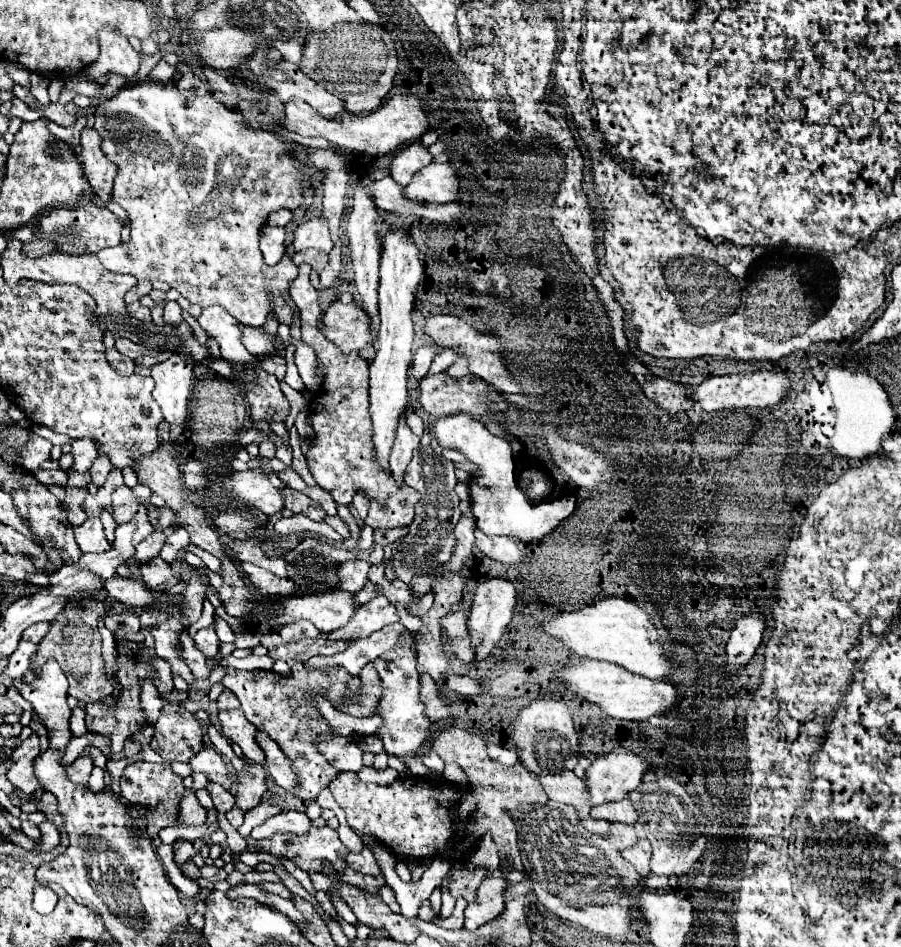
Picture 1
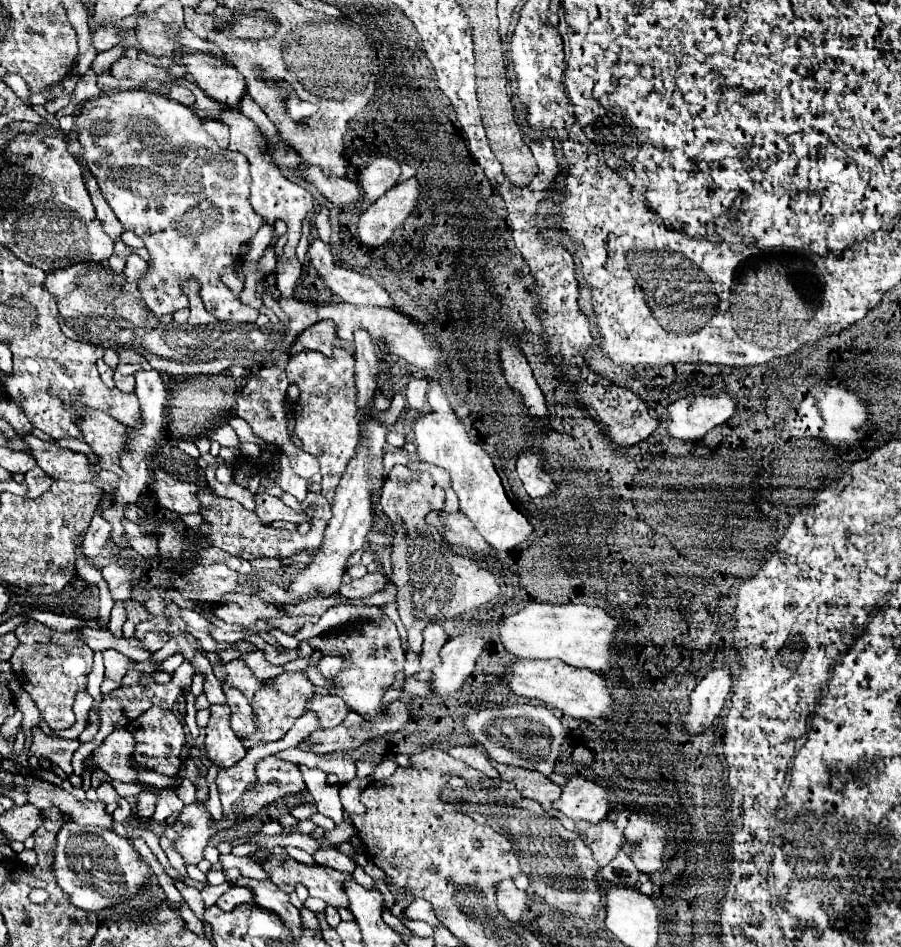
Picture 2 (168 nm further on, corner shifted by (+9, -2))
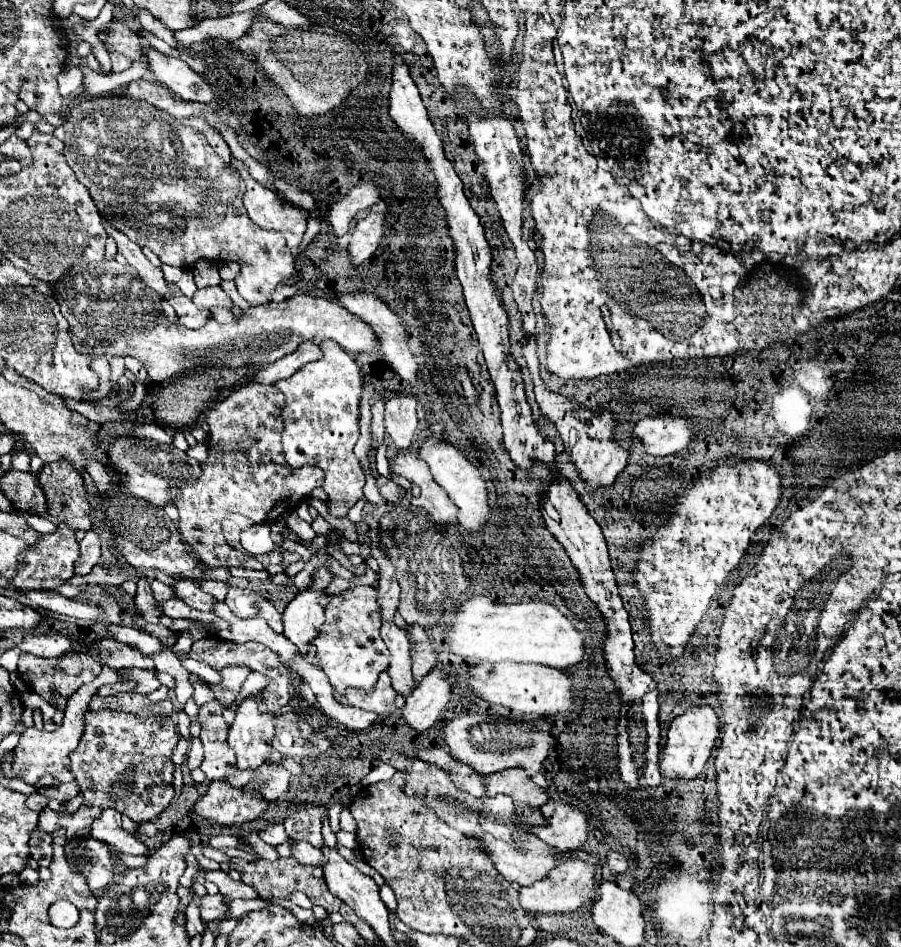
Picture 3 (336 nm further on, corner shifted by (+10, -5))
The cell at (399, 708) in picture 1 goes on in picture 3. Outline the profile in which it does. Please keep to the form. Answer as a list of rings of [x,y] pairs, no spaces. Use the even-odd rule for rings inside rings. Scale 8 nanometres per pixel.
[[[353,587],[337,597],[323,597],[325,607],[325,623],[321,625],[319,635],[313,639],[313,645],[317,647],[317,659],[321,669],[327,677],[331,687],[337,693],[345,693],[347,687],[361,689],[365,693],[373,693],[379,673],[383,673],[389,667],[389,649],[381,639],[379,627],[379,605],[375,601],[375,589],[373,587]]]

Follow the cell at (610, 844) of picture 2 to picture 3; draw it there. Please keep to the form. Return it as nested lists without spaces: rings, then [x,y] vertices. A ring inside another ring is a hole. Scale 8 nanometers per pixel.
[[[579,857],[575,859],[563,859],[563,863],[549,873],[547,879],[533,883],[531,887],[519,889],[519,903],[525,909],[525,913],[571,913],[583,907],[585,903],[593,901],[597,897],[597,881],[595,881],[595,865],[589,861],[583,861]]]

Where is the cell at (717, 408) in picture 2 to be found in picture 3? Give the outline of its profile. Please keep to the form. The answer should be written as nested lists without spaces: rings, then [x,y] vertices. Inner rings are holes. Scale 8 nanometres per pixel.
[[[661,415],[637,421],[633,429],[645,445],[645,451],[657,457],[673,455],[695,439],[695,429],[687,417]]]

